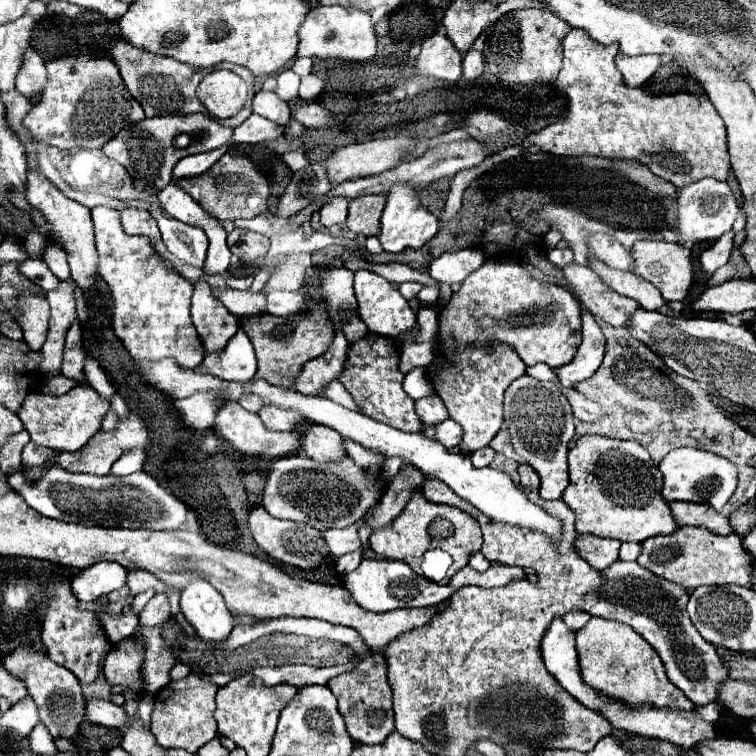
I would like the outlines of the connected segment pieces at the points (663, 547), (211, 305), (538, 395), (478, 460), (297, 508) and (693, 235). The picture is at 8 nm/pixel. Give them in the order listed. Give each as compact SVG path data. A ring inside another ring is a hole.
M683 526L677 528L671 536L653 536L641 544L641 556L637 562L651 570L653 574L667 578L693 590L703 584L723 586L723 584L739 584L747 586L751 582L751 556L743 550L741 538L735 534L719 536L705 528L697 526ZM669 550L669 558L667 558Z
M205 278L195 282L191 318L207 352L219 352L225 348L227 340L237 332L239 320L211 294Z
M521 376L511 382L505 390L505 422L511 434L511 444L515 452L527 462L541 478L539 494L543 500L561 498L569 484L567 474L567 448L575 434L571 406L555 382L533 380L531 376Z
M485 446L485 448L477 450L477 452L473 452L473 454L471 454L473 466L475 466L475 468L485 468L485 466L489 466L489 464L493 462L495 454L497 454L497 452L495 452L493 448L489 448L489 446Z
M301 454L279 458L263 490L263 506L271 516L305 522L317 530L355 524L377 502L377 498L377 480L369 480L349 456L339 464L321 464Z
M703 178L687 188L679 190L677 198L677 230L681 232L685 242L703 242L703 240L717 240L725 232L733 228L733 222L739 214L737 198L727 182L715 180L715 178Z

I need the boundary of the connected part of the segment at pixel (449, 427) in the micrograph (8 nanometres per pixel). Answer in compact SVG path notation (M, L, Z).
M447 418L447 420L441 422L441 424L437 424L435 430L437 430L435 438L437 438L447 450L449 450L449 448L455 448L455 446L461 442L461 438L463 438L461 426L459 426L455 420L451 420L451 418Z

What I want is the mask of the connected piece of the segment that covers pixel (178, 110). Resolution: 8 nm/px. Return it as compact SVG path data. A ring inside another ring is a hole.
M117 40L111 48L111 58L115 60L119 74L123 82L127 84L131 96L141 104L145 110L145 116L165 116L165 114L195 114L203 112L203 106L199 104L195 96L195 88L203 80L211 68L191 68L183 62L165 58L165 56L151 56L149 52L143 52L139 48L131 48L127 42Z

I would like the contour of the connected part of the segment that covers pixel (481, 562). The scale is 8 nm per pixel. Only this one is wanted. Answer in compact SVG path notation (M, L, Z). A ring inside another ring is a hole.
M475 552L475 554L471 554L469 566L471 566L471 568L475 568L477 572L485 572L485 570L491 566L491 562L489 562L481 552Z

